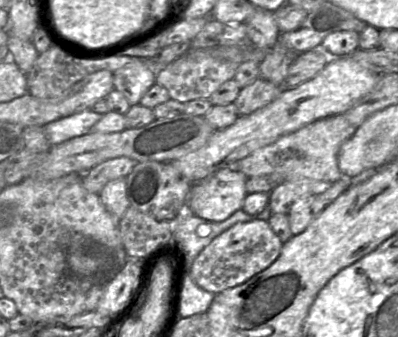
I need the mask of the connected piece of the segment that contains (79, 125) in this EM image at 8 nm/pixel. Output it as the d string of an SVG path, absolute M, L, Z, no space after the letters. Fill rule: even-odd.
M86 109L52 121L43 126L43 130L50 144L57 145L90 132L103 115Z

